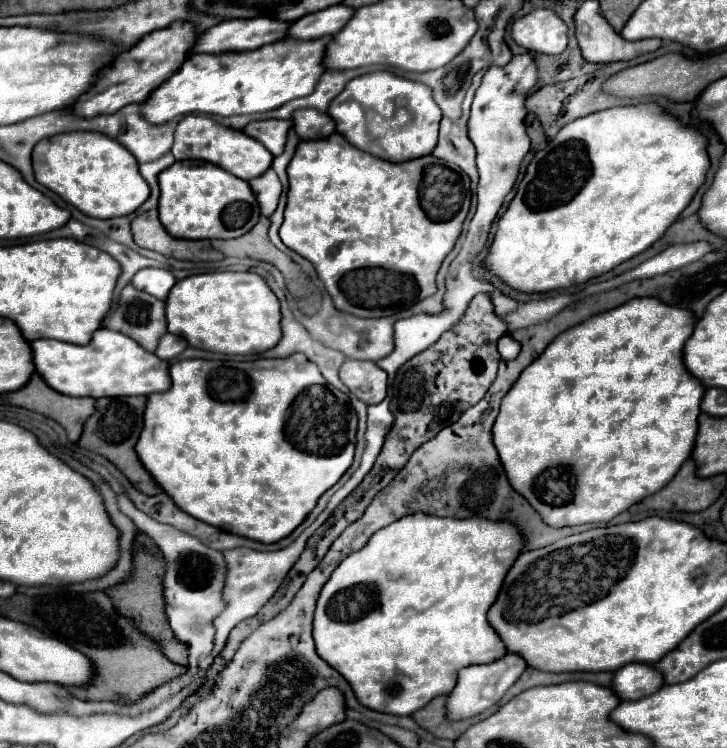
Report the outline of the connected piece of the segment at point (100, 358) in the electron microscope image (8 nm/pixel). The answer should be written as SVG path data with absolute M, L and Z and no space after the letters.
M99 328L93 332L89 344L69 344L61 340L33 340L31 342L35 370L45 382L67 396L147 396L171 388L169 362L145 352L135 340L121 332Z

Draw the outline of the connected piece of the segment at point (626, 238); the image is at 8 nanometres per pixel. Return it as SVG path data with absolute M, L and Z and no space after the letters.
M655 104L615 106L615 108L609 108L609 110L603 110L603 112L595 112L595 114L577 118L577 120L569 122L567 126L563 126L559 130L559 134L553 140L549 140L549 144L541 152L537 152L535 158L531 160L531 164L527 166L525 178L521 180L515 198L511 200L511 204L507 206L507 212L499 220L499 232L495 234L495 242L491 244L489 254L485 256L483 264L501 282L505 282L515 292L523 292L523 294L543 294L543 292L553 292L553 290L585 284L587 280L597 278L597 276L609 272L609 270L613 270L621 262L637 256L639 252L649 248L655 240L659 240L663 236L663 232L679 218L679 214L691 202L697 188L705 182L707 170L709 170L709 158L707 158L705 136L699 134L697 130L689 128L689 126L679 124L679 120L675 120L673 116L663 114L663 110Z

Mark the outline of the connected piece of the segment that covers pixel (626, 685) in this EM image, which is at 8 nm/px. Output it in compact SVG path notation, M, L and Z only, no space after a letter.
M627 664L613 674L613 684L609 686L619 700L639 700L657 692L663 686L661 672L647 664Z

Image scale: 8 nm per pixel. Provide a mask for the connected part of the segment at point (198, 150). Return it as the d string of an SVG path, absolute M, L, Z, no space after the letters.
M185 116L183 120L179 120L175 128L175 144L171 152L176 161L195 159L211 162L241 180L251 180L255 176L261 176L273 162L271 152L265 146L261 146L257 140L245 136L245 132L241 130L221 126L207 116Z

